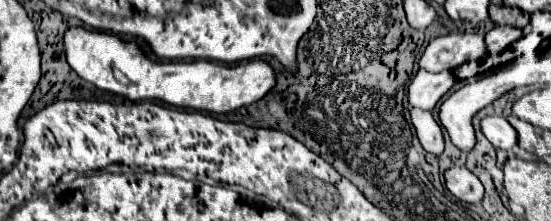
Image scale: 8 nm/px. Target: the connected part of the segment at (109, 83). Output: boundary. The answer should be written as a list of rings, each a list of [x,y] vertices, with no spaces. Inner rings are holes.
[[[67,28],[67,32],[65,32],[65,54],[67,54],[67,62],[69,62],[69,66],[83,78],[83,80],[87,80],[87,82],[91,82],[91,84],[95,84],[97,88],[101,88],[101,90],[109,90],[109,92],[115,92],[115,94],[119,94],[119,96],[125,96],[125,98],[129,98],[129,100],[135,100],[135,102],[139,102],[139,100],[161,100],[161,102],[167,102],[167,104],[173,104],[173,106],[177,106],[177,108],[193,108],[193,110],[203,110],[203,112],[211,112],[211,114],[227,114],[227,112],[231,112],[231,110],[237,110],[237,108],[241,108],[241,106],[249,106],[249,104],[253,104],[253,102],[257,102],[257,100],[261,100],[273,86],[275,86],[275,72],[273,72],[273,68],[265,62],[265,60],[249,60],[249,62],[241,62],[241,64],[221,64],[221,62],[209,62],[209,60],[193,60],[193,62],[155,62],[155,60],[151,60],[149,56],[145,56],[143,54],[143,50],[139,48],[139,44],[137,42],[127,42],[127,40],[123,40],[123,38],[119,38],[119,36],[115,36],[115,34],[107,34],[107,32],[97,32],[97,30],[85,30],[85,28]],[[113,64],[115,64],[115,68],[117,70],[121,70],[127,78],[129,78],[129,84],[125,86],[125,84],[119,84],[117,80],[115,80],[115,76],[113,76]]]

